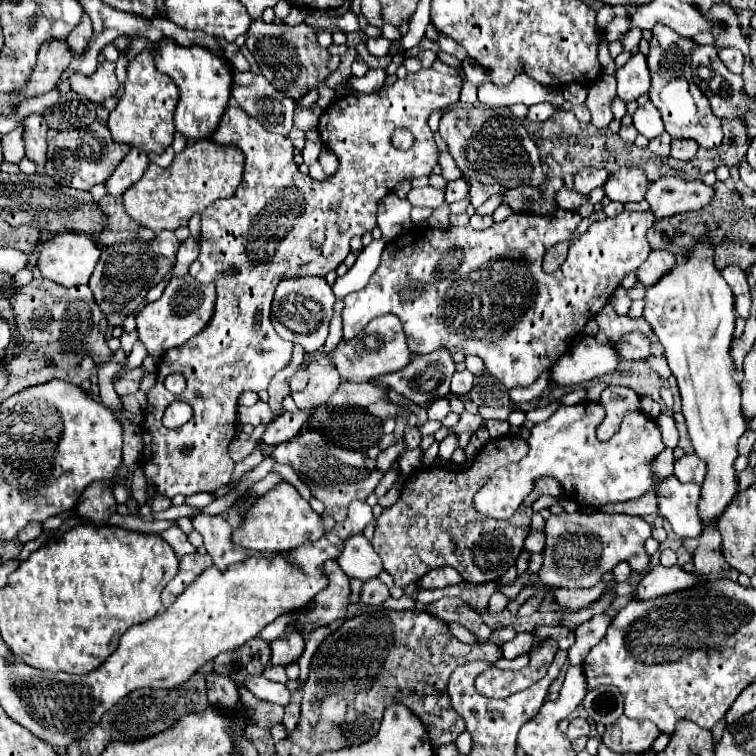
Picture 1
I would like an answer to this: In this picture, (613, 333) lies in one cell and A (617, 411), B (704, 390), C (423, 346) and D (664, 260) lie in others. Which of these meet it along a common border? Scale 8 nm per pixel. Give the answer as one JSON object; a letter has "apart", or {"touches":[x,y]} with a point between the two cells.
{"A":"apart","B":{"touches":[649,324]},"C":{"touches":[600,310]},"D":"apart"}

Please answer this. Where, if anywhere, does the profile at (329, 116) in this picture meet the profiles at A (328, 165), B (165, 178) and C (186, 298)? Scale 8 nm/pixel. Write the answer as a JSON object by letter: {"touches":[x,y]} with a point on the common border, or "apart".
{"A":{"touches":[336,157]},"B":{"touches":[242,174]},"C":{"touches":[207,321]}}

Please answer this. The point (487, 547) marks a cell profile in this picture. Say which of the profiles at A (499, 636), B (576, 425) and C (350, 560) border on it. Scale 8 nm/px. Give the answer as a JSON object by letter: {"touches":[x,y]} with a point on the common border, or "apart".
{"A":"apart","B":{"touches":[487,481]},"C":{"touches":[377,553]}}

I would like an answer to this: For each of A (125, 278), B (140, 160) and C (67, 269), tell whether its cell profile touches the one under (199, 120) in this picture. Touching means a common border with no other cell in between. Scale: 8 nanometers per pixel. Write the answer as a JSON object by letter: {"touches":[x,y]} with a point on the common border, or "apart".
{"A":"apart","B":"apart","C":"apart"}

